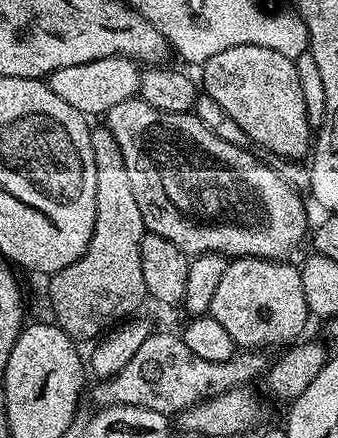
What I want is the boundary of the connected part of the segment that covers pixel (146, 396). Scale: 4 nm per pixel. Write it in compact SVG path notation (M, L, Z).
M154 331L139 346L135 358L119 370L119 374L102 379L94 390L93 396L98 405L126 404L127 406L143 406L147 410L155 410L159 414L172 417L180 414L204 400L215 398L232 388L248 385L262 375L267 368L267 360L257 350L241 350L227 362L206 362L191 354L180 335L172 336L169 332Z

